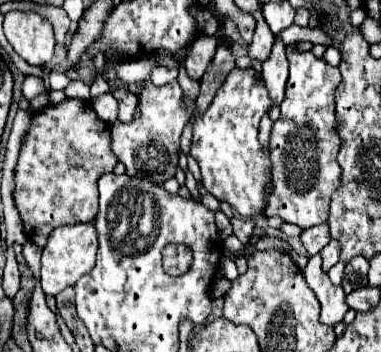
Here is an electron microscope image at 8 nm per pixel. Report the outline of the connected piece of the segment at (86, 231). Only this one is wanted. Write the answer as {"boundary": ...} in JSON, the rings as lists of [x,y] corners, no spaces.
{"boundary":[[[92,223],[64,225],[50,233],[48,243],[42,251],[42,291],[46,295],[58,295],[62,289],[74,285],[82,275],[90,273],[96,257],[96,227]]]}

